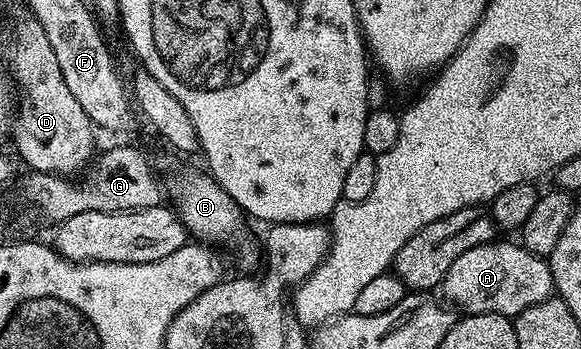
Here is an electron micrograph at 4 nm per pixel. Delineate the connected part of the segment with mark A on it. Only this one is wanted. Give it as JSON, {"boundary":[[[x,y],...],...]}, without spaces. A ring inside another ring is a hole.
{"boundary":[[[497,238],[491,244],[479,244],[474,246],[474,250],[466,250],[466,254],[461,254],[454,261],[454,266],[450,266],[442,285],[442,293],[445,296],[443,299],[453,309],[464,314],[493,312],[499,316],[515,318],[522,310],[553,295],[552,271],[547,259],[535,256],[519,242],[507,244],[503,239]]]}

